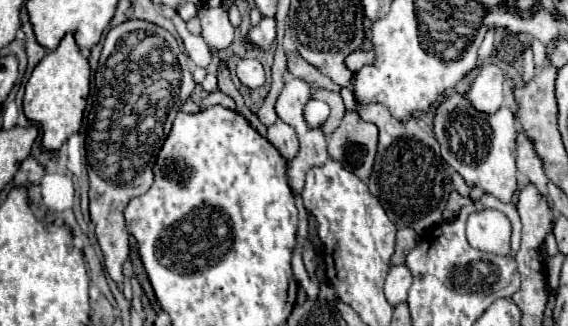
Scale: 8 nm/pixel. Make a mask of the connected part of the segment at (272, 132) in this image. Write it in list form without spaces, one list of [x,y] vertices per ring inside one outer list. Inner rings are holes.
[[[277,121],[267,129],[267,139],[287,161],[291,161],[299,151],[299,141],[297,141],[295,129],[283,121]]]

